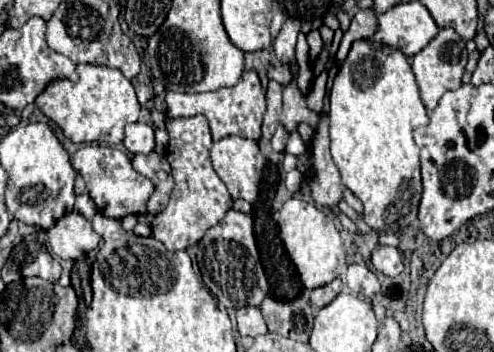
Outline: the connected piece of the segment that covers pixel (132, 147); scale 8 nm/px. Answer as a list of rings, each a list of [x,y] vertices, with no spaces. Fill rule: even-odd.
[[[132,123],[126,127],[124,147],[130,153],[150,153],[154,149],[154,129],[146,123]]]

